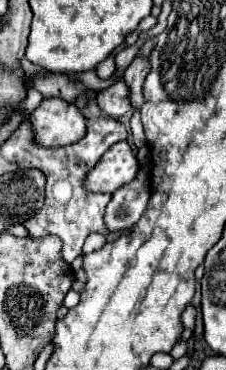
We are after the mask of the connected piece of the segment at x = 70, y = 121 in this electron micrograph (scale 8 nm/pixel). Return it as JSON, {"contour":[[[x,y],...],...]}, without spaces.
{"contour":[[[44,99],[30,113],[34,143],[40,147],[64,147],[86,133],[86,117],[78,107],[62,99]]]}

